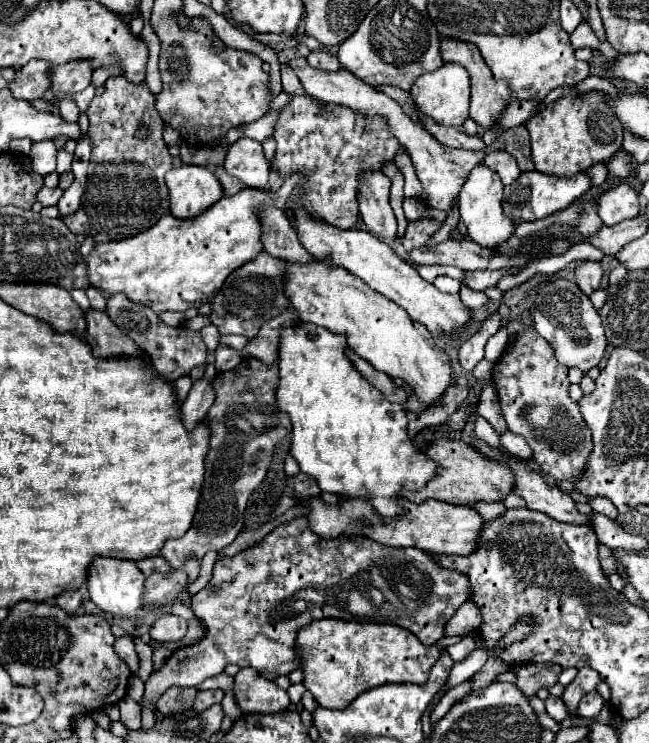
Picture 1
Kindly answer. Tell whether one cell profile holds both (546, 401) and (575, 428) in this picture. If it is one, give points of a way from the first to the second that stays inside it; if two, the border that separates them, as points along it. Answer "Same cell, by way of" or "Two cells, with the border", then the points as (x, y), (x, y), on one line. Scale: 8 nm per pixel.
Same cell, by way of (557, 417)

